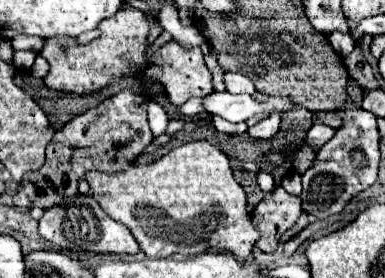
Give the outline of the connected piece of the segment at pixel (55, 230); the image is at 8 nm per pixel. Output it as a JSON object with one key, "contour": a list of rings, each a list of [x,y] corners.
{"contour":[[[78,194],[70,204],[60,204],[60,208],[44,210],[44,216],[40,218],[40,236],[56,244],[60,250],[88,250],[110,254],[136,254],[140,250],[130,230],[124,224],[114,222],[88,194]]]}

